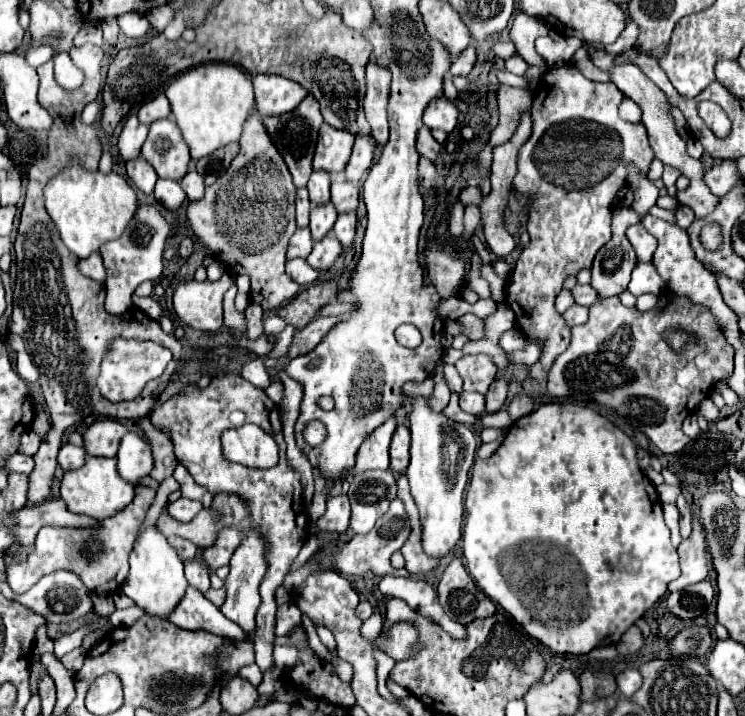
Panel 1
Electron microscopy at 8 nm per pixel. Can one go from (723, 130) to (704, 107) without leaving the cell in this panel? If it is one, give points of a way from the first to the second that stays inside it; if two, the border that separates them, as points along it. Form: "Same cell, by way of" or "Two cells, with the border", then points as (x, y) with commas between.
Same cell, by way of (717, 116)

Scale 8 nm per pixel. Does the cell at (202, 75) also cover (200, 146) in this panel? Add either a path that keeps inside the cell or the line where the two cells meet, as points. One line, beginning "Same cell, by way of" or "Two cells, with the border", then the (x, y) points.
Same cell, by way of (205, 111)

